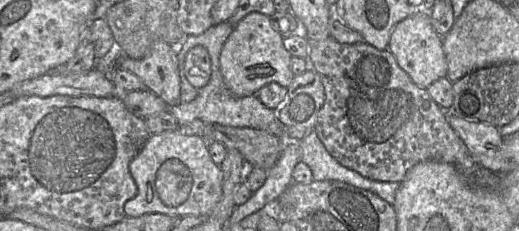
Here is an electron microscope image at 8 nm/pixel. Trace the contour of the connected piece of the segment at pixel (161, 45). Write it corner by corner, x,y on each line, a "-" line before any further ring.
155,40
141,59
120,56
116,67
138,76
145,89
160,97
168,107
181,103
178,45

